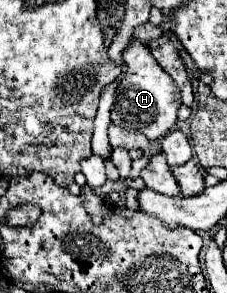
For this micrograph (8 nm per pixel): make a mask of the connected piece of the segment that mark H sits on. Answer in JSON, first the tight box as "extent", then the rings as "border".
{"extent":[112,39,182,141],"border":[[[138,39],[130,41],[130,49],[126,49],[122,57],[124,57],[126,71],[114,99],[112,123],[114,125],[118,123],[126,131],[140,131],[150,141],[156,141],[164,137],[176,123],[176,113],[178,113],[178,107],[182,105],[180,91],[174,85],[174,79],[154,61],[154,57],[150,55],[150,49],[142,41]]]}

